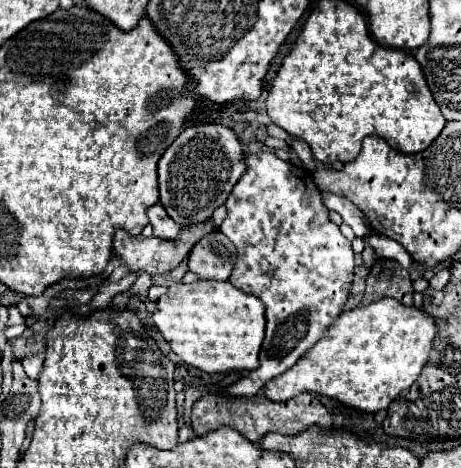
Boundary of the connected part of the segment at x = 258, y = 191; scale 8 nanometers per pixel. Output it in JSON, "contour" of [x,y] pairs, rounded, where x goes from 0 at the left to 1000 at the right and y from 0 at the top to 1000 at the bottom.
{"contour":[[[592,321],[536,325],[536,368],[518,380],[501,406],[488,444],[492,462],[475,491],[501,509],[514,530],[514,560],[497,603],[518,620],[557,632],[575,650],[579,705],[562,756],[562,786],[510,821],[484,829],[488,846],[501,850],[549,850],[575,816],[627,791],[709,705],[709,697],[740,671],[744,650],[757,632],[770,573],[770,543],[761,517],[740,500],[735,483],[714,470],[714,449],[696,432],[696,415],[679,389],[679,372],[662,359],[636,355],[597,333]]]}

